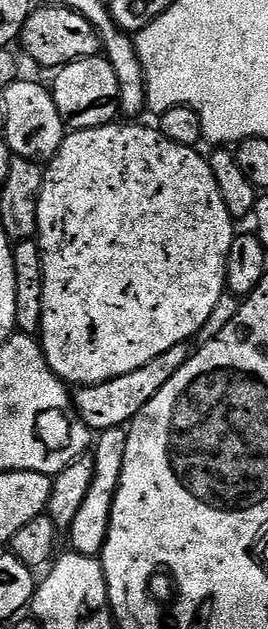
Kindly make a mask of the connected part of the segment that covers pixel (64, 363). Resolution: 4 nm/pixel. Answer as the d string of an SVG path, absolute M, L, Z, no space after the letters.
M115 121L105 123L103 127L70 131L60 145L56 157L45 164L42 173L36 236L44 265L40 342L51 371L66 385L78 383L74 385L84 388L124 377L124 373L132 373L148 365L148 361L168 353L168 349L181 343L190 343L204 321L208 321L212 309L216 309L216 301L220 301L227 290L226 258L232 249L236 223L228 213L228 205L224 205L224 197L220 197L220 185L216 185L216 177L212 177L207 156L201 155L201 150L168 141L168 137L164 137L153 126L141 127L140 124L138 121Z

